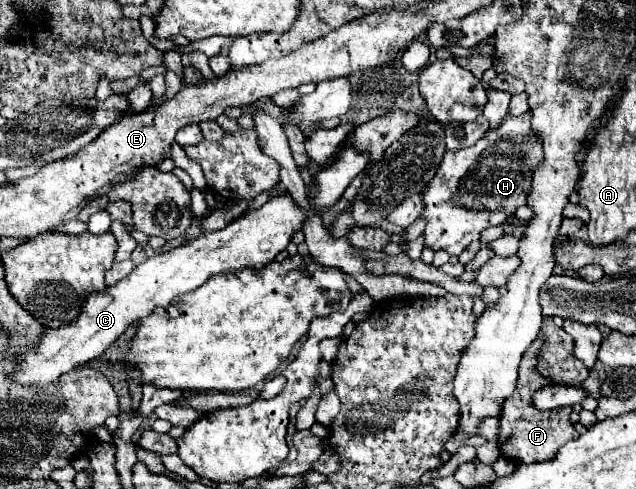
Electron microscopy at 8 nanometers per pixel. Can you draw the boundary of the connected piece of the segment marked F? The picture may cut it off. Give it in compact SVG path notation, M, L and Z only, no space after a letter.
M542 332L538 334L536 342L528 348L528 352L522 358L520 370L518 370L518 384L514 394L504 402L502 414L500 414L500 434L498 434L498 448L504 458L514 462L516 466L520 464L532 464L532 462L546 462L552 460L564 442L578 438L580 434L574 430L570 422L572 408L556 408L556 410L536 410L532 408L532 394L544 386L550 386L552 382L544 378L536 366L538 366L538 356L540 356L540 346L544 342Z

